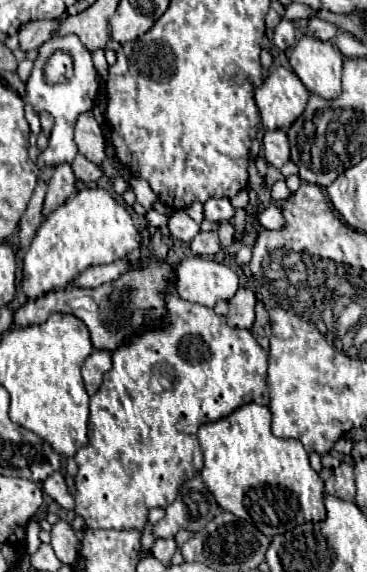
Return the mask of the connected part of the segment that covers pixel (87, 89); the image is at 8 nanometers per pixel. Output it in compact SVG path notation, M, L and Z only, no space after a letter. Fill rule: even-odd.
M71 34L71 36L63 36L63 38L53 38L53 40L47 40L41 48L39 48L39 58L35 60L35 66L33 66L33 72L25 84L25 102L29 102L35 112L49 112L53 118L55 118L55 124L53 124L53 130L51 130L51 136L49 136L49 146L39 154L37 158L37 168L43 170L43 168L49 168L49 166L59 166L59 164L65 164L71 160L75 160L77 156L77 148L75 148L75 140L73 140L73 130L75 130L75 120L81 112L89 112L93 110L93 104L95 104L95 94L97 94L97 72L93 68L93 62L91 62L91 52L81 44L81 40ZM57 50L63 50L71 56L73 60L73 76L71 80L67 80L67 84L47 84L45 82L45 76L43 76L43 70L45 70L45 62L49 60L51 52L57 52Z

